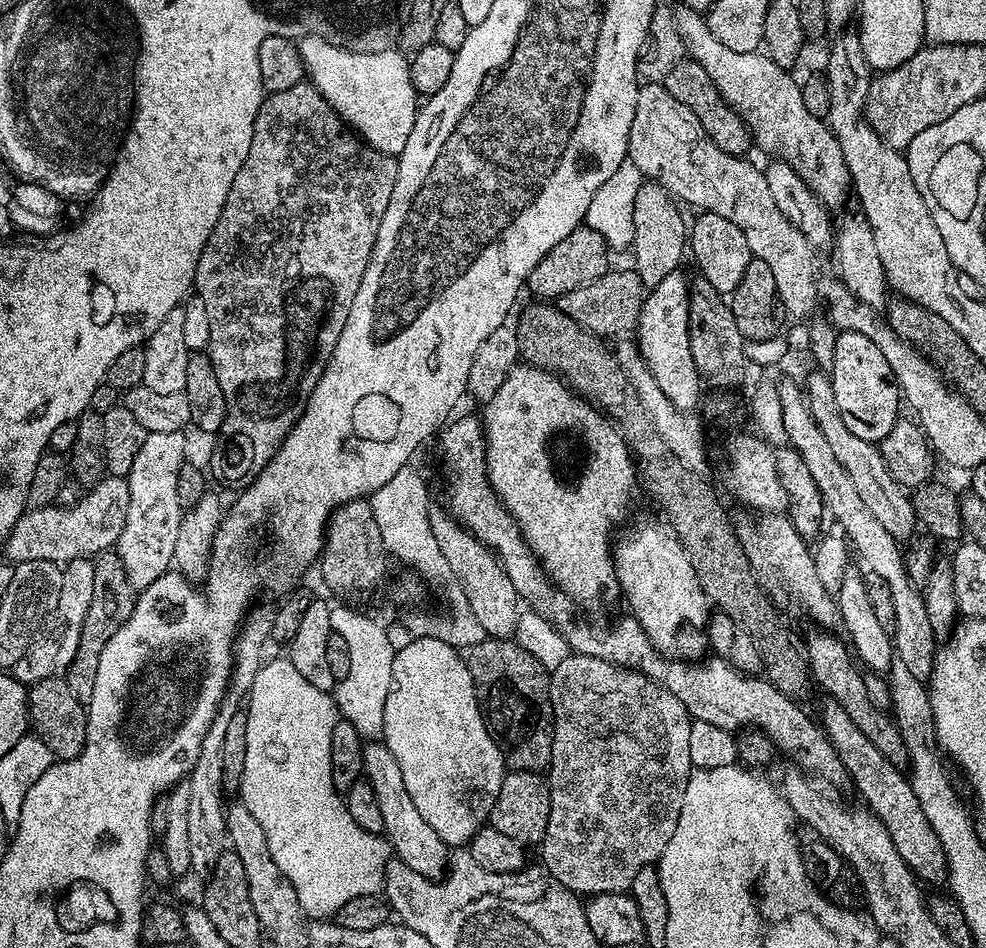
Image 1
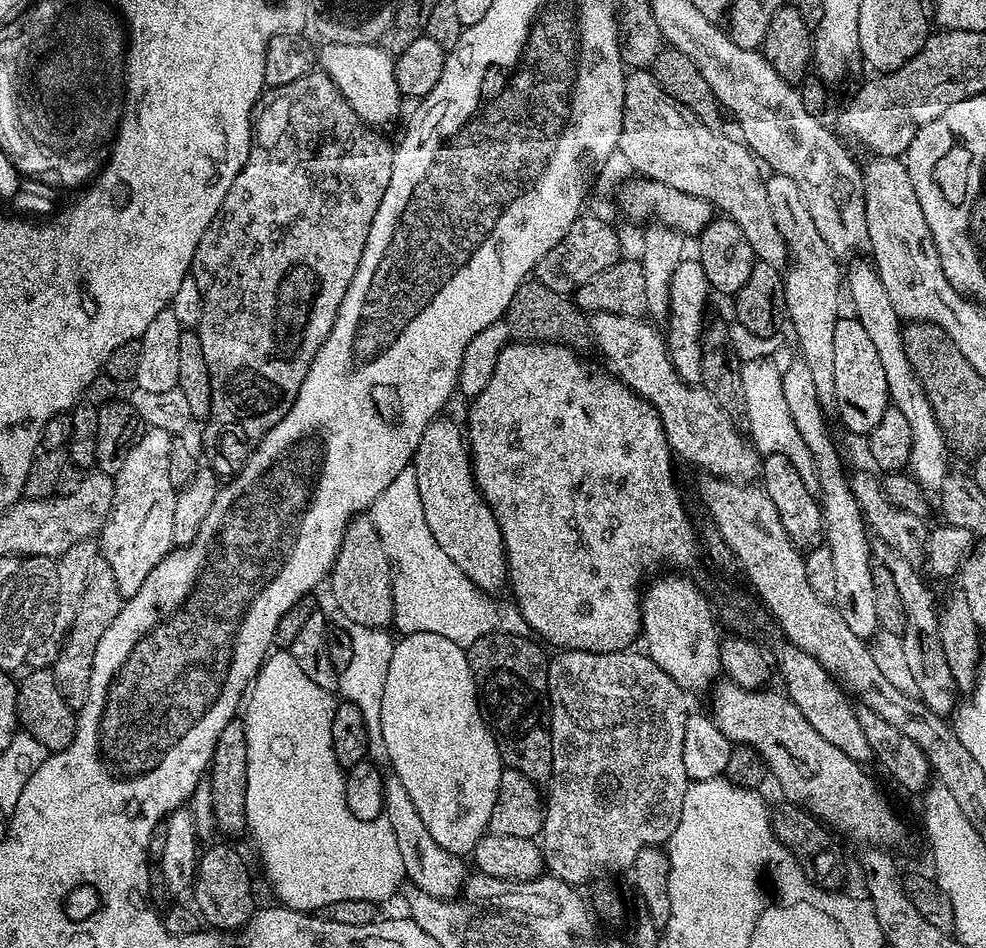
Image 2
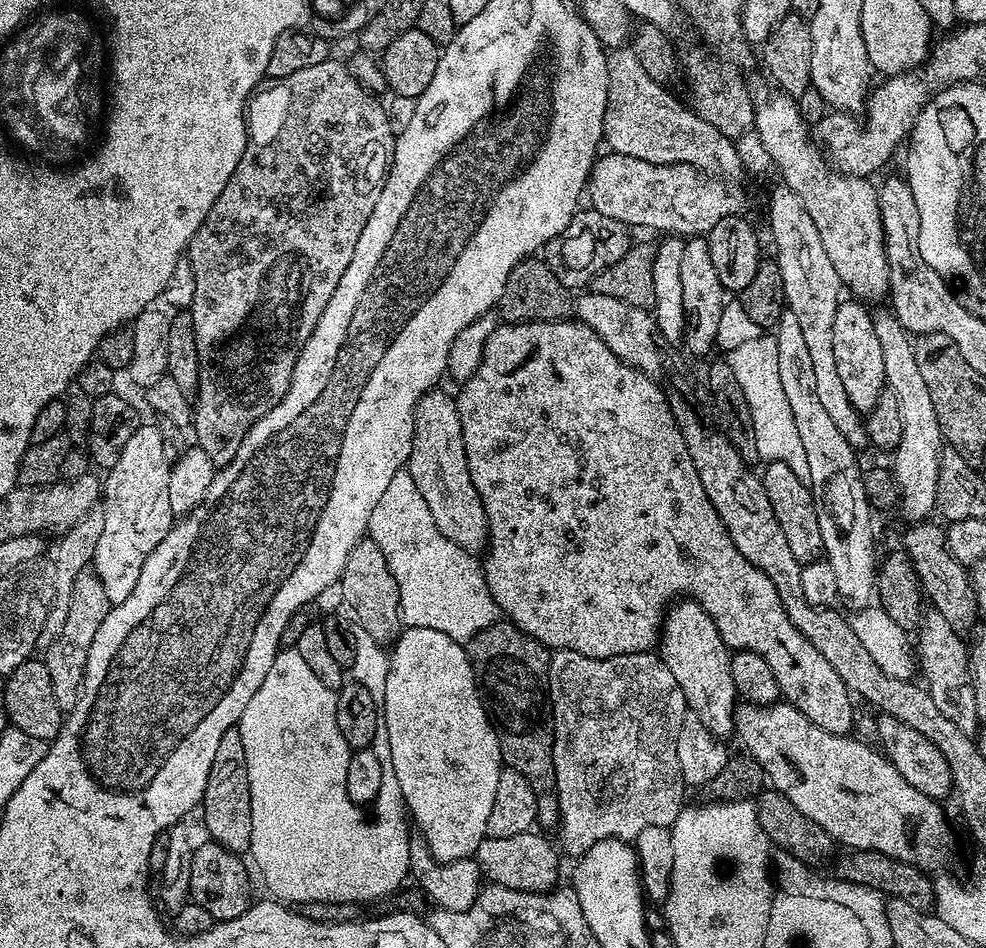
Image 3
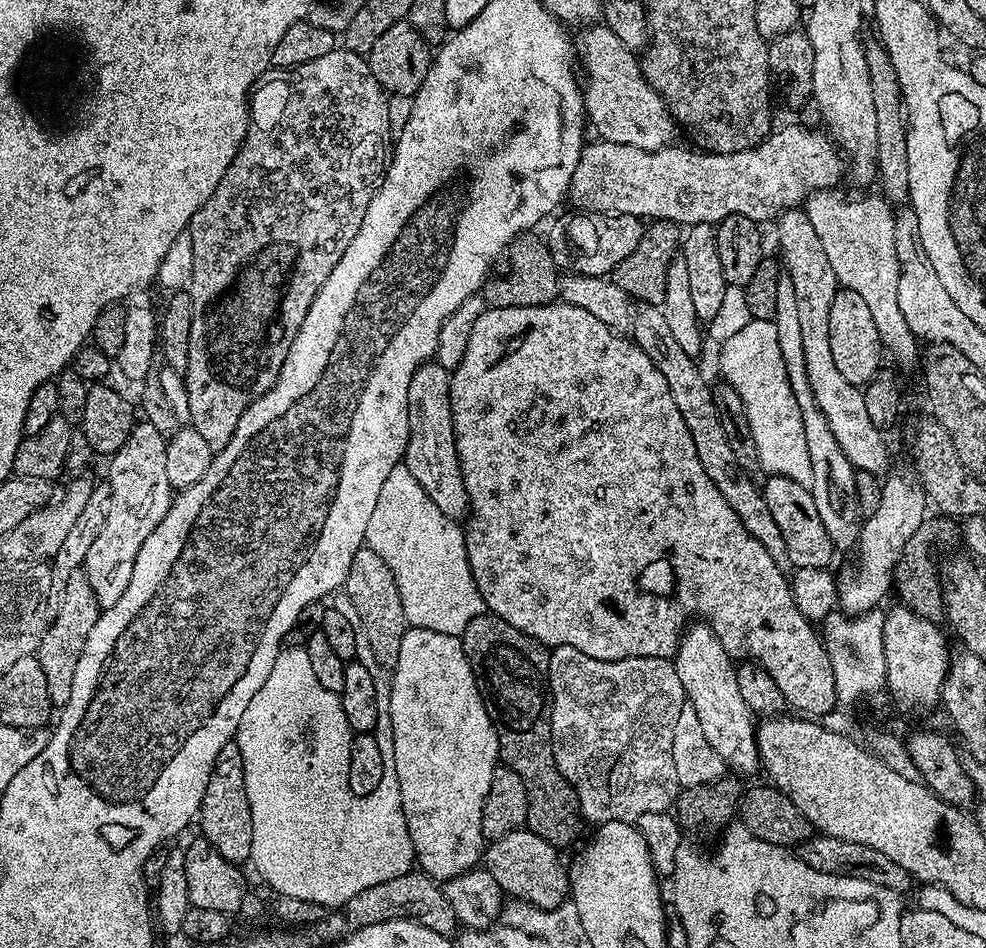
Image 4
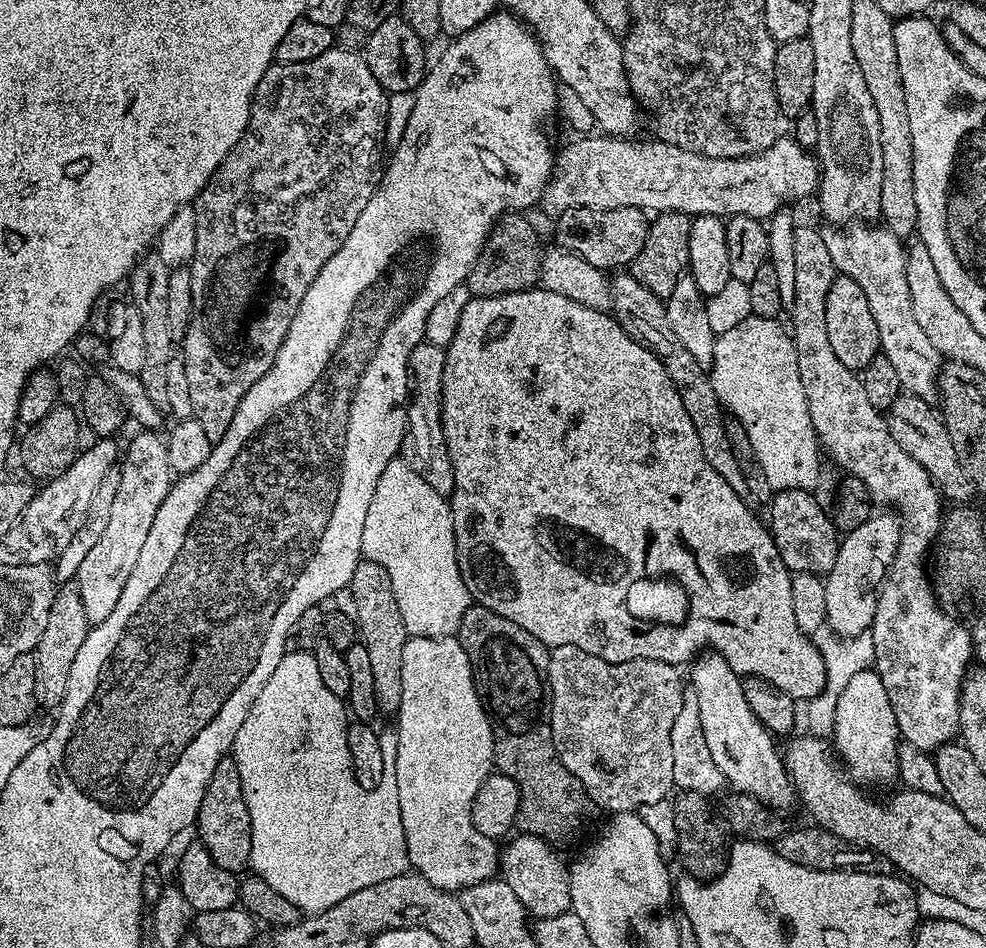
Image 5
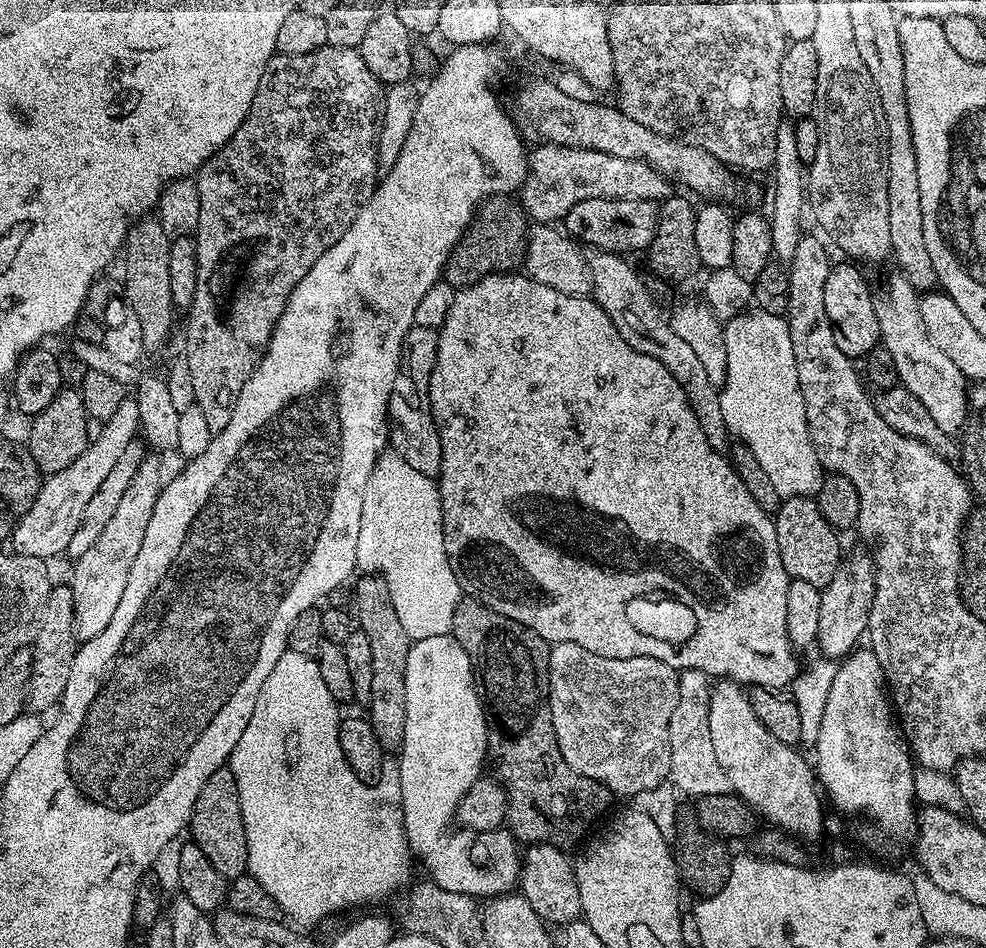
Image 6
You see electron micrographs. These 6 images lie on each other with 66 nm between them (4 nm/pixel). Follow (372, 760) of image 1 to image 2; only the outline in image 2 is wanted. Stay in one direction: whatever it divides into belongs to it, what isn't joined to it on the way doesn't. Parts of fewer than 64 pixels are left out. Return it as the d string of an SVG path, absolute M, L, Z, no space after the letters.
M395 774L389 775L384 782L384 812L398 841L398 854L402 854L405 877L409 881L412 879L411 887L430 894L432 898L456 899L463 892L464 882L470 875L469 865L465 857L456 856L450 850L442 850L442 846L434 842L430 830L426 830L426 822L422 822L422 818L418 818L418 810L414 810L414 802L410 802L406 786L402 786Z

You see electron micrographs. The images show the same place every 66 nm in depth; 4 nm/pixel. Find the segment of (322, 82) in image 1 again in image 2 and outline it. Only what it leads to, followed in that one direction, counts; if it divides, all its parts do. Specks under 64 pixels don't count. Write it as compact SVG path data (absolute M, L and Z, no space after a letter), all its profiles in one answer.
M321 43L318 48L319 67L338 86L354 111L370 125L384 126L400 116L401 94L396 81L393 57L376 44Z

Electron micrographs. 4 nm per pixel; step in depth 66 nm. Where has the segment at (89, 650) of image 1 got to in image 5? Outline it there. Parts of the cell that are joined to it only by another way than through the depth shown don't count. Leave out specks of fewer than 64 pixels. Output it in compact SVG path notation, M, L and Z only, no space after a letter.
M75 582L61 583L50 606L50 618L46 618L46 630L42 630L42 638L38 638L34 653L36 698L41 705L59 706L63 702L66 682L70 682L70 666L74 663L82 642L86 642L89 627L86 610L82 610L82 594L78 594L78 586Z

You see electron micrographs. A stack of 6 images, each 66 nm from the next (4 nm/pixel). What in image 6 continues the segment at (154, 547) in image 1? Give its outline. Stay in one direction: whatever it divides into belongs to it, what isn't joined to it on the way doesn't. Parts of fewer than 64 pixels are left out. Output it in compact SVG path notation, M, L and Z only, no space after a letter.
M152 458L138 466L138 474L130 478L130 486L126 486L126 494L122 498L110 522L106 522L106 530L98 534L98 542L86 550L86 554L75 557L72 568L72 593L74 594L74 630L77 641L98 638L106 626L110 626L110 618L114 618L114 610L118 610L118 601L122 599L122 590L126 590L126 578L130 578L130 566L134 566L134 558L138 558L138 549L142 546L142 538L146 526L150 526L150 514L154 514L154 502L158 502L160 489L166 483L166 476L160 473L160 464Z

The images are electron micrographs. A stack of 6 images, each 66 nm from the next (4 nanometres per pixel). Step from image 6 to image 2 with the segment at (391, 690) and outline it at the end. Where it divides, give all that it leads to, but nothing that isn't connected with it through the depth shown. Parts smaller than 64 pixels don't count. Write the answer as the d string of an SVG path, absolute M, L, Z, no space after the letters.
M358 515L346 526L342 546L332 564L330 584L331 580L332 596L340 607L340 616L371 628L387 629L392 624L394 565L386 554L386 546L382 546L382 538L378 538L371 515Z

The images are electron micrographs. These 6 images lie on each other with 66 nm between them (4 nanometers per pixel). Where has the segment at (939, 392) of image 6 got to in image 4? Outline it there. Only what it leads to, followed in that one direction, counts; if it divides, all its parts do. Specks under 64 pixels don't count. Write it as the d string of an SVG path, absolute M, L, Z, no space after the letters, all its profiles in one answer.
M840 190L815 192L808 197L802 211L810 218L810 226L814 226L818 238L822 238L822 250L826 250L837 285L854 290L854 294L866 301L874 317L874 326L878 326L881 345L892 351L894 359L904 364L912 364L915 360L917 363L918 338L906 324L906 317L898 306L900 263L894 246L894 208L883 195L875 195L847 200Z

